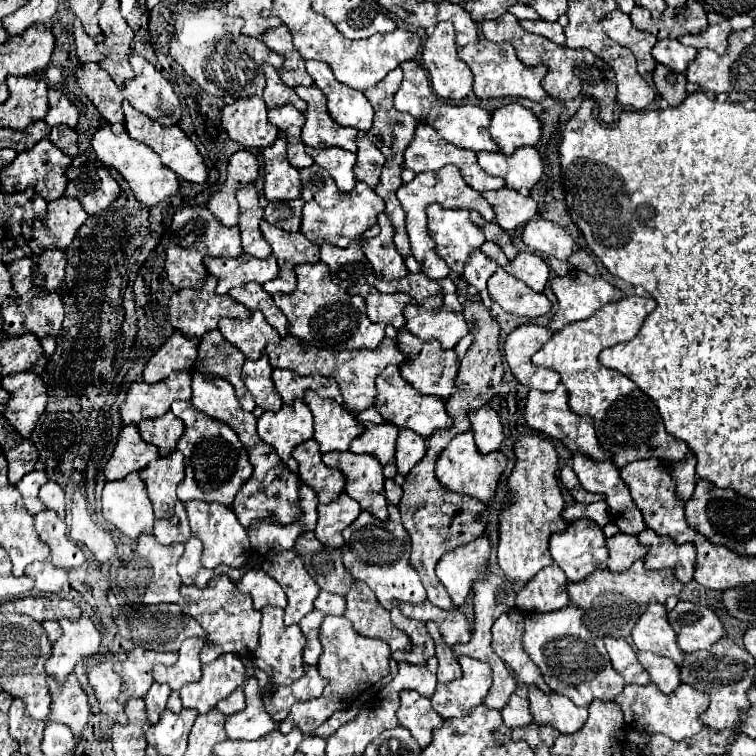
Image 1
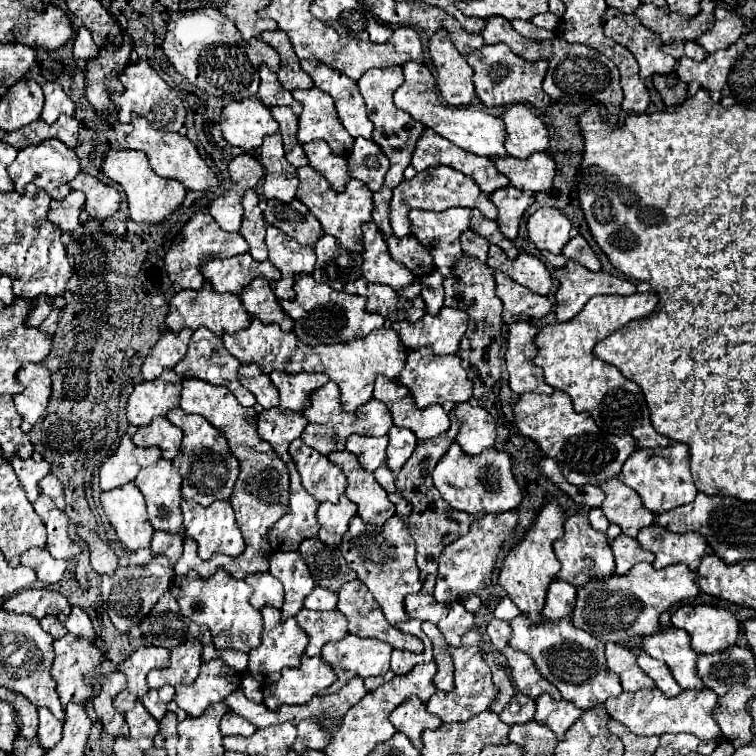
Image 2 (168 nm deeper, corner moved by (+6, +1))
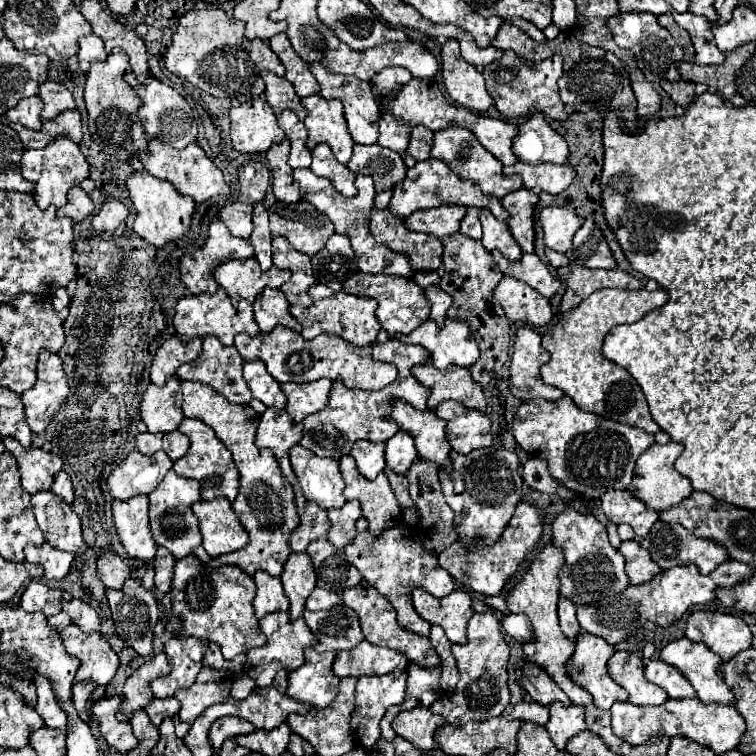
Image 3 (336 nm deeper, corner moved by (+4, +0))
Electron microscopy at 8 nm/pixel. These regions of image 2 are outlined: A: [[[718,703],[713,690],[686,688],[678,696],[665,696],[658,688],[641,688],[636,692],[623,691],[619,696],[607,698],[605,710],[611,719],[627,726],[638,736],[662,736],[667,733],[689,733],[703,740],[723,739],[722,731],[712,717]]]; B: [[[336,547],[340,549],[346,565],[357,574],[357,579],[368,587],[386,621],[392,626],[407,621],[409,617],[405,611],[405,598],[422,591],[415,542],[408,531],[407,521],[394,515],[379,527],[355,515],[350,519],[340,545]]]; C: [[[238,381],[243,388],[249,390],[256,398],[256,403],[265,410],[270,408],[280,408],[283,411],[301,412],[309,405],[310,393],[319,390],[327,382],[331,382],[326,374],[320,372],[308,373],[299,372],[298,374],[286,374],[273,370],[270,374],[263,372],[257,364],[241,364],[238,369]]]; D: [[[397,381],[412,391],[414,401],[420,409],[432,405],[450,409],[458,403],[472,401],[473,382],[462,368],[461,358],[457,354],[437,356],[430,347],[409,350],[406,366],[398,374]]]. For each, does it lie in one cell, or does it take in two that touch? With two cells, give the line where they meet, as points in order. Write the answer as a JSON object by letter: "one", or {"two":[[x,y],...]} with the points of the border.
{"A":"one","B":"one","C":{"two":[[269,374],[269,378],[278,392],[278,406]]},"D":"one"}

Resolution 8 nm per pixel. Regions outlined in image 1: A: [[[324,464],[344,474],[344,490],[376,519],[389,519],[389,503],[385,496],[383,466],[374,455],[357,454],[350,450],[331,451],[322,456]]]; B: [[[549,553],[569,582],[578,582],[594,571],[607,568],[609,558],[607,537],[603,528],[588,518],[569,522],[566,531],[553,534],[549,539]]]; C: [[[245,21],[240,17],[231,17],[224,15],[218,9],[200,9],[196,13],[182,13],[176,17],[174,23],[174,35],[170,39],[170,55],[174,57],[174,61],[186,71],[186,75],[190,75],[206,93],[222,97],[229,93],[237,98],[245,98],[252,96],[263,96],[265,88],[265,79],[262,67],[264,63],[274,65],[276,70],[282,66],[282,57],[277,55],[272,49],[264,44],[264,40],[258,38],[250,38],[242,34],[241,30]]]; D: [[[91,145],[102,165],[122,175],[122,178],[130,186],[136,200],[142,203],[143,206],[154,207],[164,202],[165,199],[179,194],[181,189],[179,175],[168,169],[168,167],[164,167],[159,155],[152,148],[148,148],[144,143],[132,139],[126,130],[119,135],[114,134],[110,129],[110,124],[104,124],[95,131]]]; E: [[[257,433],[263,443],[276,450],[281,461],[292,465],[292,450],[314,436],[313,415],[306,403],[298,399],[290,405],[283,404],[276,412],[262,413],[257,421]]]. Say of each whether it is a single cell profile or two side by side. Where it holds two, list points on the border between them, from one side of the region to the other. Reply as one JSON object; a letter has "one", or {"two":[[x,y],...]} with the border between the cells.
{"A":"one","B":"one","C":"one","D":"one","E":"one"}

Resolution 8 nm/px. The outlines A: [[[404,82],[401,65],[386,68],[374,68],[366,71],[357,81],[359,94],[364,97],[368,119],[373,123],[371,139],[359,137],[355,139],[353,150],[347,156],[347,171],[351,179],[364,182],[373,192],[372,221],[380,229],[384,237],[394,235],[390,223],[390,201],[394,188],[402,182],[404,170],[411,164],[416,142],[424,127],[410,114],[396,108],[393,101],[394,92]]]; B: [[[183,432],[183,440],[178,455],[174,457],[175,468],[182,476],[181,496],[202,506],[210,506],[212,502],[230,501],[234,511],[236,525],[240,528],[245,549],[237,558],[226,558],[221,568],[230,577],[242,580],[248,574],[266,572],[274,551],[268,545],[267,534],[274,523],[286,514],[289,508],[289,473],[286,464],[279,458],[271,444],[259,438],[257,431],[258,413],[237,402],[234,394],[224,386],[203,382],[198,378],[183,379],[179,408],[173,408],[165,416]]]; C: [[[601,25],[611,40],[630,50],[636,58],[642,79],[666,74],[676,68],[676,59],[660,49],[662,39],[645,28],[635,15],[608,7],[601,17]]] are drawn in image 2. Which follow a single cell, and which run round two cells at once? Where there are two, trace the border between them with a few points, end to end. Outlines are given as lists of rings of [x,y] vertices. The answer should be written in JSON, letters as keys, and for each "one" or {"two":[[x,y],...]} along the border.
{"A":{"two":[[370,139],[382,150],[388,160],[388,169],[385,172],[383,182],[374,193]]},"B":{"two":[[179,408],[205,417],[223,433],[229,449],[239,463],[239,472],[229,500]]},"C":"one"}

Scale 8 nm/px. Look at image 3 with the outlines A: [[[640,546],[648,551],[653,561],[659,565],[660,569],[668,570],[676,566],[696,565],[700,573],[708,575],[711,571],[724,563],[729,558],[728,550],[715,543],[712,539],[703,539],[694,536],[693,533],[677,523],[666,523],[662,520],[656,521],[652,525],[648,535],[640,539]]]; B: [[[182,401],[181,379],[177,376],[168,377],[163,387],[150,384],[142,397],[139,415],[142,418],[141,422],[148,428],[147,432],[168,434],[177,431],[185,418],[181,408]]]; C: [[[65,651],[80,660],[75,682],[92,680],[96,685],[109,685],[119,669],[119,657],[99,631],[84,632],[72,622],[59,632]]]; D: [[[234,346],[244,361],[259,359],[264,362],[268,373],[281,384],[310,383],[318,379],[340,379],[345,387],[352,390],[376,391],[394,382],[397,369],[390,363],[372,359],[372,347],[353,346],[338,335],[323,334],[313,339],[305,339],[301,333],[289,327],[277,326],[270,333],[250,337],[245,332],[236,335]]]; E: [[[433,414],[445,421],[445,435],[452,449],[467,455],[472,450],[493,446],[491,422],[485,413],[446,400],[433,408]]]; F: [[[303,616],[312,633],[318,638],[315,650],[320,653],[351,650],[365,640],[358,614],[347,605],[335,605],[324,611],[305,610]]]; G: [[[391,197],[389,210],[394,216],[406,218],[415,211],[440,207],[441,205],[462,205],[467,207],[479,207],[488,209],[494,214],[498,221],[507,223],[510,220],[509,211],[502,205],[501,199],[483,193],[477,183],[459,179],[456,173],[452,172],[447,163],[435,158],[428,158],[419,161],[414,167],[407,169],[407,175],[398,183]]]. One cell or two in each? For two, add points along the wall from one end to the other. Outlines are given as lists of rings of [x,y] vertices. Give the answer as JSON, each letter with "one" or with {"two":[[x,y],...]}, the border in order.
{"A":"one","B":"one","C":"one","D":"one","E":"one","F":"one","G":"one"}

